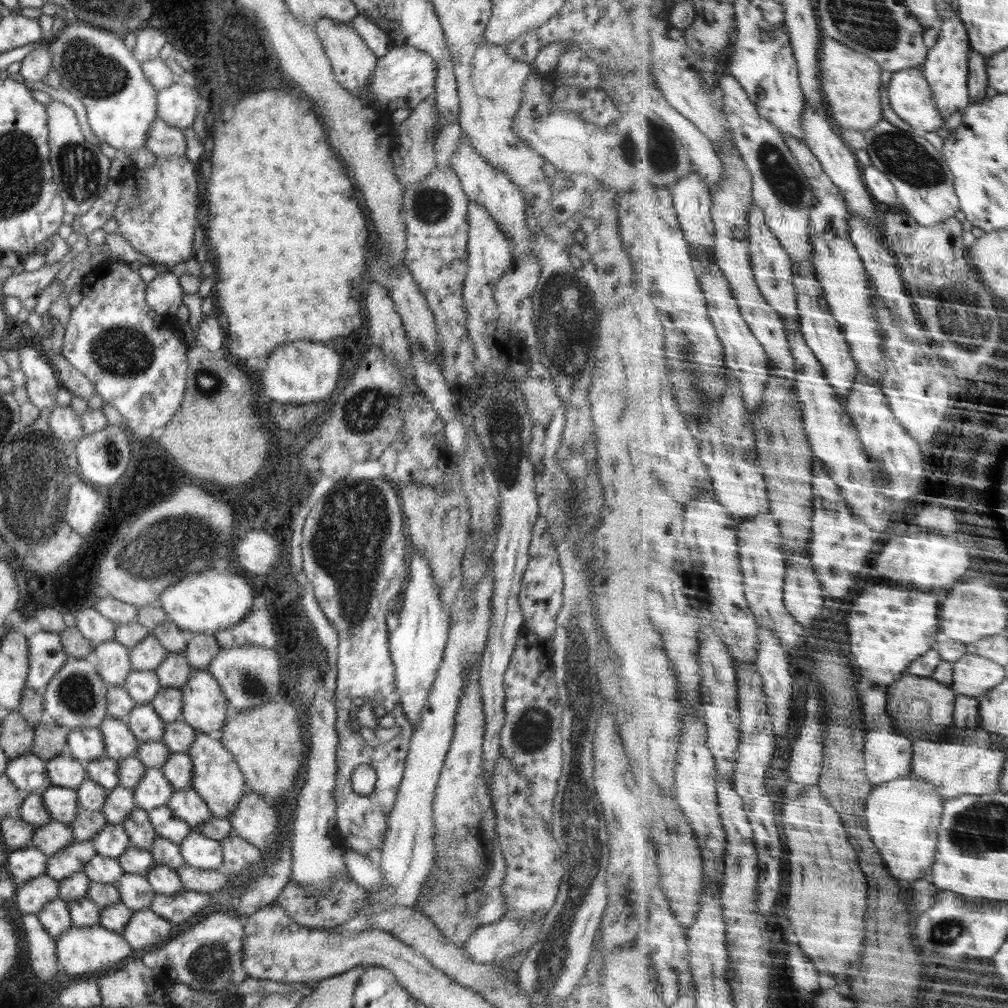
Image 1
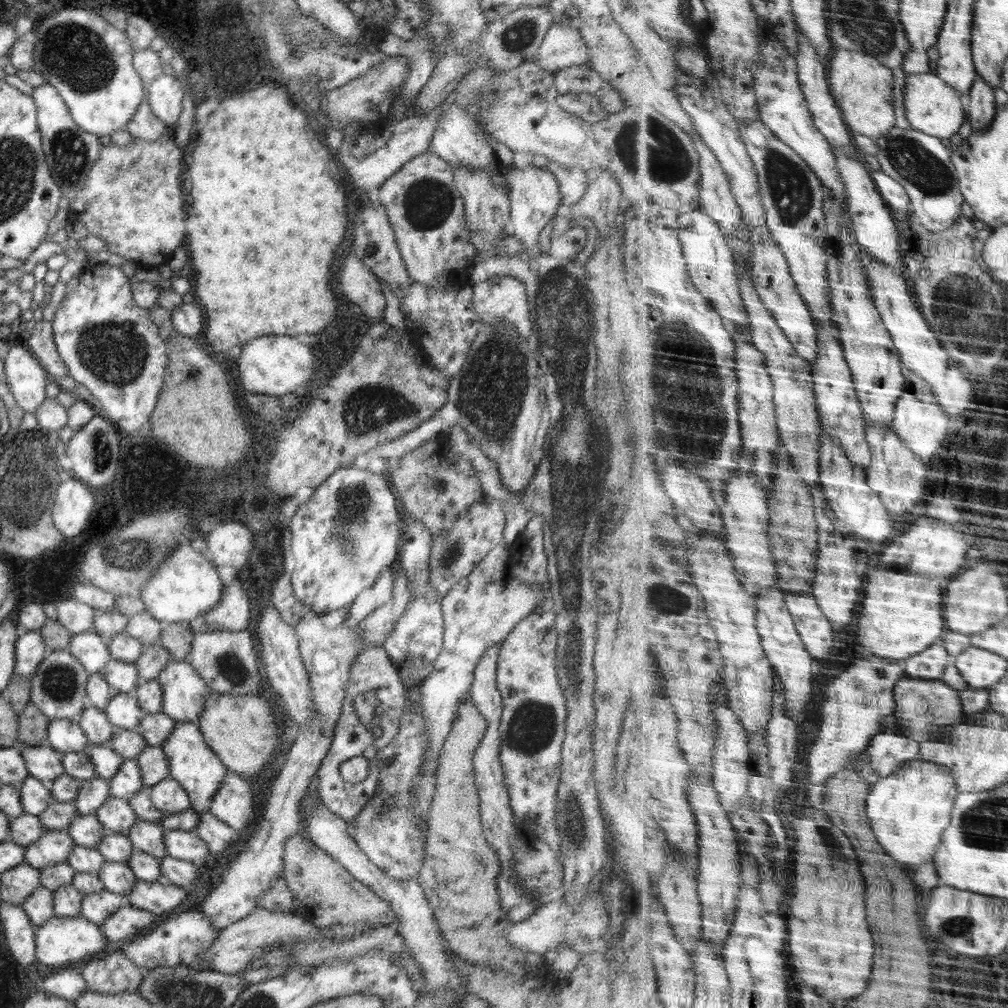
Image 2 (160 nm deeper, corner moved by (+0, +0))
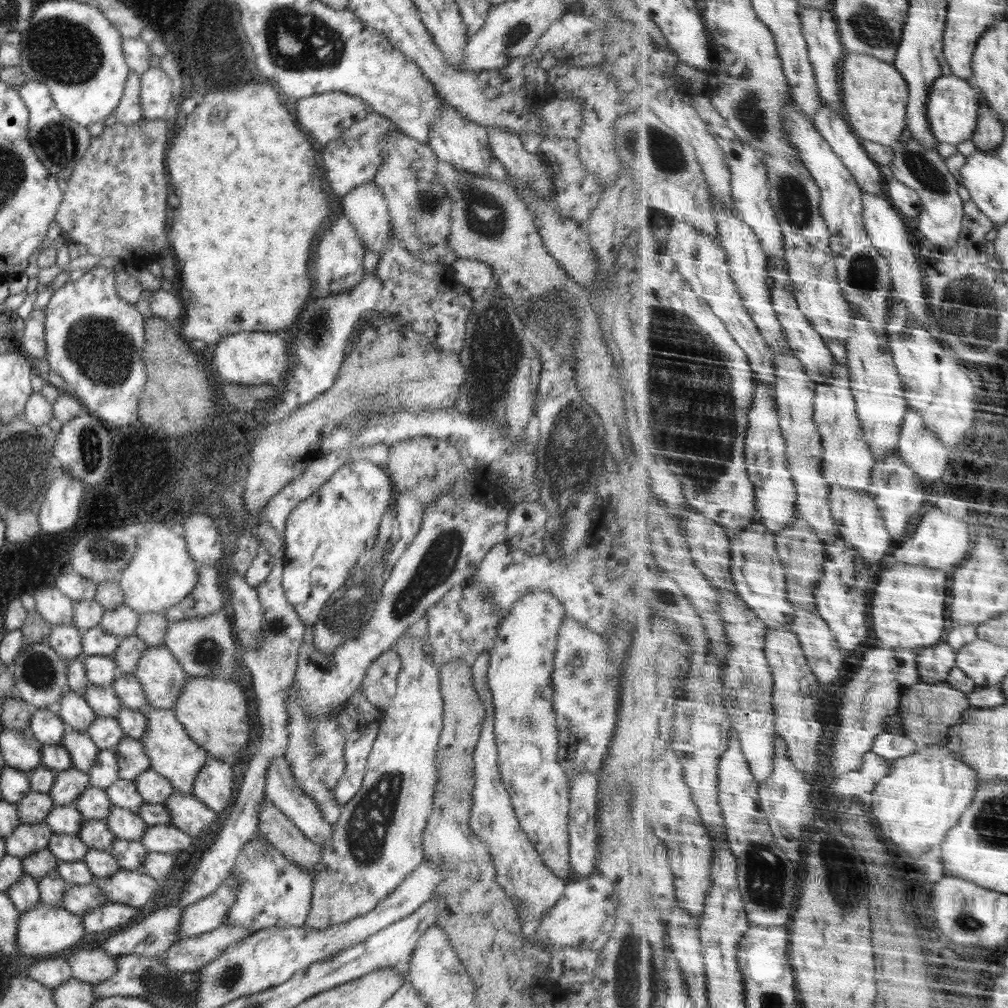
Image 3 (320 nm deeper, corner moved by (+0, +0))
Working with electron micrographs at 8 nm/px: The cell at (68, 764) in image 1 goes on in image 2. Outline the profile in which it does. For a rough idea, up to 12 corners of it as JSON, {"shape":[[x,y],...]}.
{"shape":[[49,744],[19,749],[29,774],[47,785],[65,773]]}

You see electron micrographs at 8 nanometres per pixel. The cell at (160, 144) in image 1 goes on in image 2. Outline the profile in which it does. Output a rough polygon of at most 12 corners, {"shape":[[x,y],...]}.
{"shape":[[136,108],[126,130],[144,142],[160,140],[170,126],[150,109]]}

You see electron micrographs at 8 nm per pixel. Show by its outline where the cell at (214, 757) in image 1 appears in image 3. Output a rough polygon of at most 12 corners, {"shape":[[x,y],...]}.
{"shape":[[142,708],[139,738],[150,768],[176,792],[193,782],[210,756],[188,736],[172,709]]}

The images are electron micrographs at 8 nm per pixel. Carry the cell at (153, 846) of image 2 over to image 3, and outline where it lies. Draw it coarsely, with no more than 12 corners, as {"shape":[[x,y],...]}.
{"shape":[[113,806],[106,820],[116,837],[141,842],[150,826],[136,812]]}

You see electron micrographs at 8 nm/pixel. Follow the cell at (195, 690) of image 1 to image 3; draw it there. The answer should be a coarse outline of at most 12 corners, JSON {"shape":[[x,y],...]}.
{"shape":[[166,645],[132,674],[149,704],[173,710],[189,679]]}

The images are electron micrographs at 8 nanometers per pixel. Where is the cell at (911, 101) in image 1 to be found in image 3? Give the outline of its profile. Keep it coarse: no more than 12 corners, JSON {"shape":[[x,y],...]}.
{"shape":[[942,76],[928,120],[940,142],[973,140],[983,96],[973,82]]}

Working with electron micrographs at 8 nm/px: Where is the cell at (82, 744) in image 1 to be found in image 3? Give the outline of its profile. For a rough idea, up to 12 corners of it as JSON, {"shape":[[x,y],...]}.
{"shape":[[53,708],[31,712],[28,732],[60,745],[64,722]]}

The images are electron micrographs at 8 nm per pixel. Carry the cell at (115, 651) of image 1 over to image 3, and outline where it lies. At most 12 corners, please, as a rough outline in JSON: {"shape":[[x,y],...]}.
{"shape":[[53,625],[47,644],[66,660],[86,658],[82,631]]}

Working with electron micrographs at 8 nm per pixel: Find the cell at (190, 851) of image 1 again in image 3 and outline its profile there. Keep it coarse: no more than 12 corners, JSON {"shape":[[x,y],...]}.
{"shape":[[171,824],[150,826],[141,843],[150,851],[177,855],[192,836]]}

